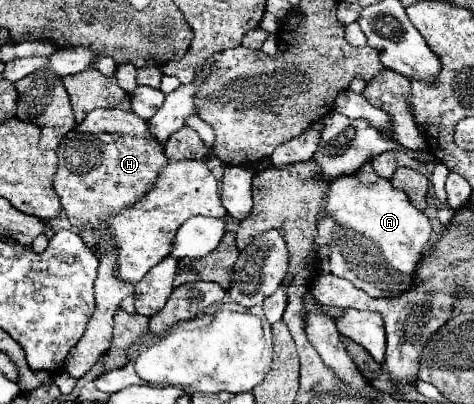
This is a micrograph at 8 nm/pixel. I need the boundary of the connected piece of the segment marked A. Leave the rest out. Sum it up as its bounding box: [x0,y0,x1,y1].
[316,164,432,298]

